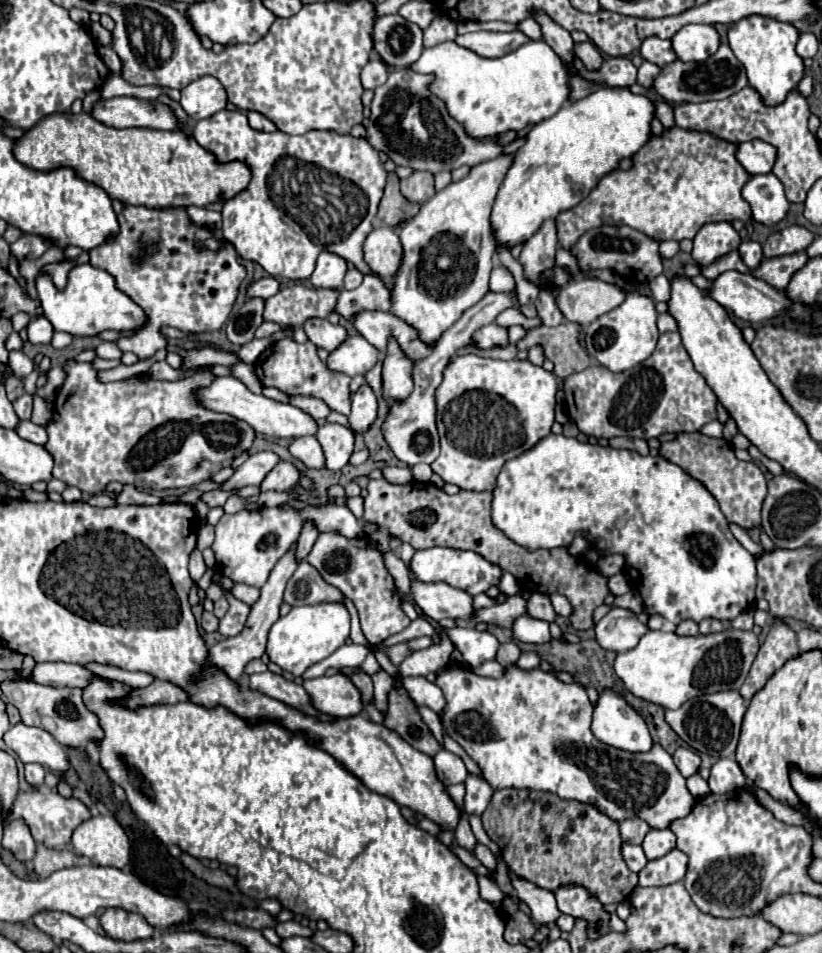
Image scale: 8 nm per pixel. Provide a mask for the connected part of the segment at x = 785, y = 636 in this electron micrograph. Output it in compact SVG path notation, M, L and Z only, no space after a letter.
M776 621L758 651L758 657L756 657L744 685L740 687L740 695L746 701L750 701L752 695L764 687L768 677L776 669L780 669L788 659L792 659L796 655L798 655L798 645L794 639L794 631L788 625L784 625L782 621Z

